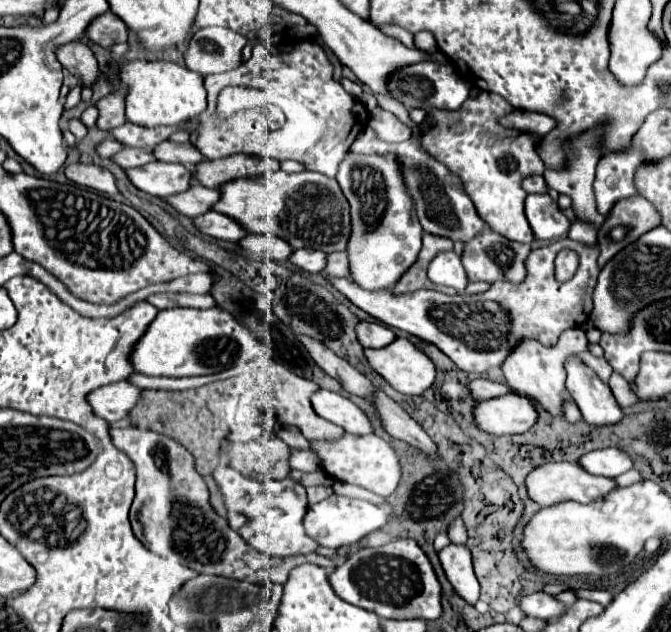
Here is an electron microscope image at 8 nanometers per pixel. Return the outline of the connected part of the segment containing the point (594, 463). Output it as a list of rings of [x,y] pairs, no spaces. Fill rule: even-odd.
[[[602,448],[602,450],[594,450],[594,452],[584,454],[578,460],[578,464],[584,466],[590,474],[614,478],[614,476],[620,476],[620,474],[628,472],[634,466],[634,460],[624,450]]]

